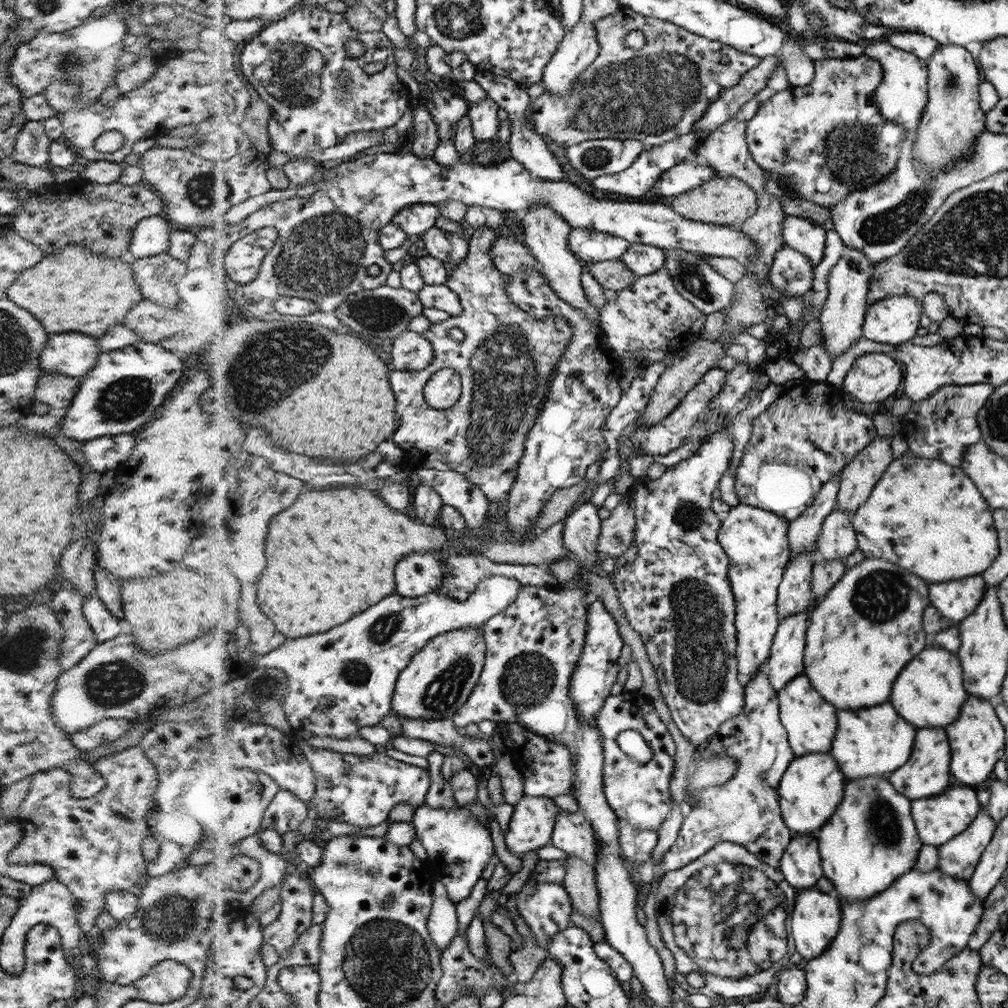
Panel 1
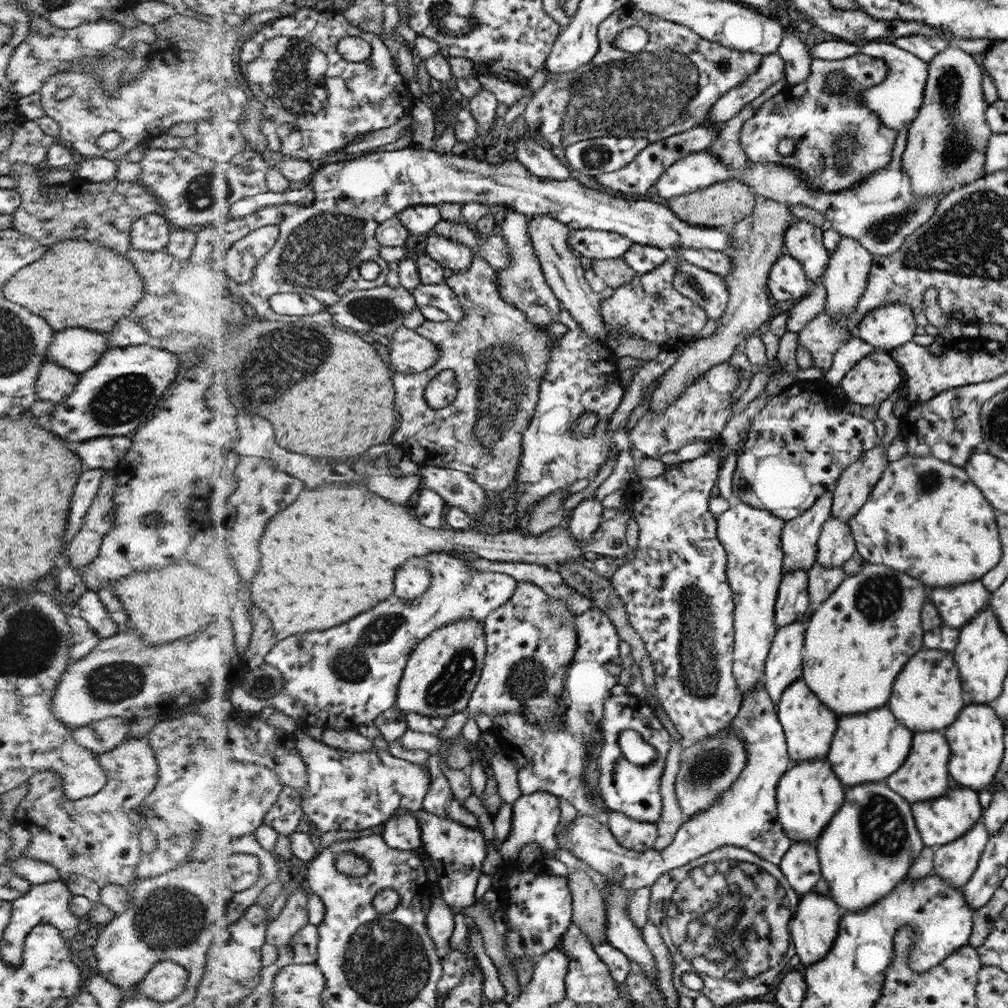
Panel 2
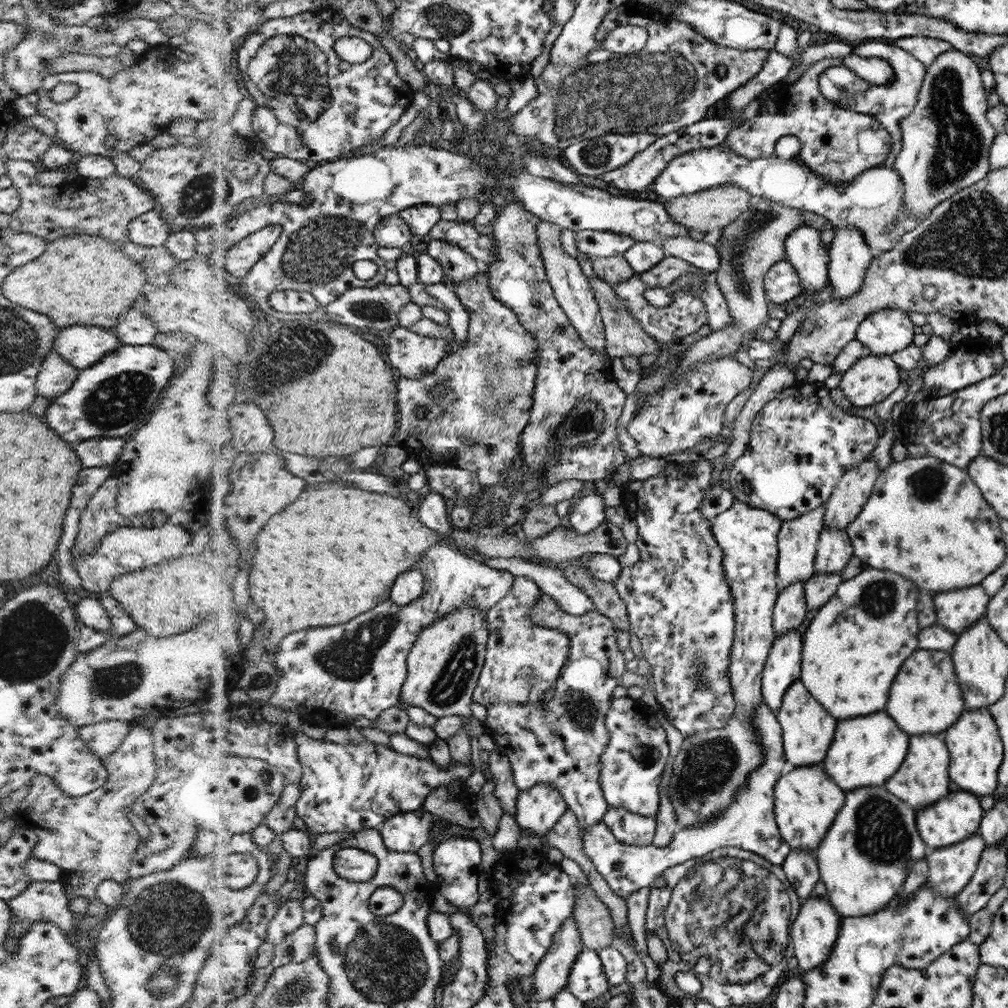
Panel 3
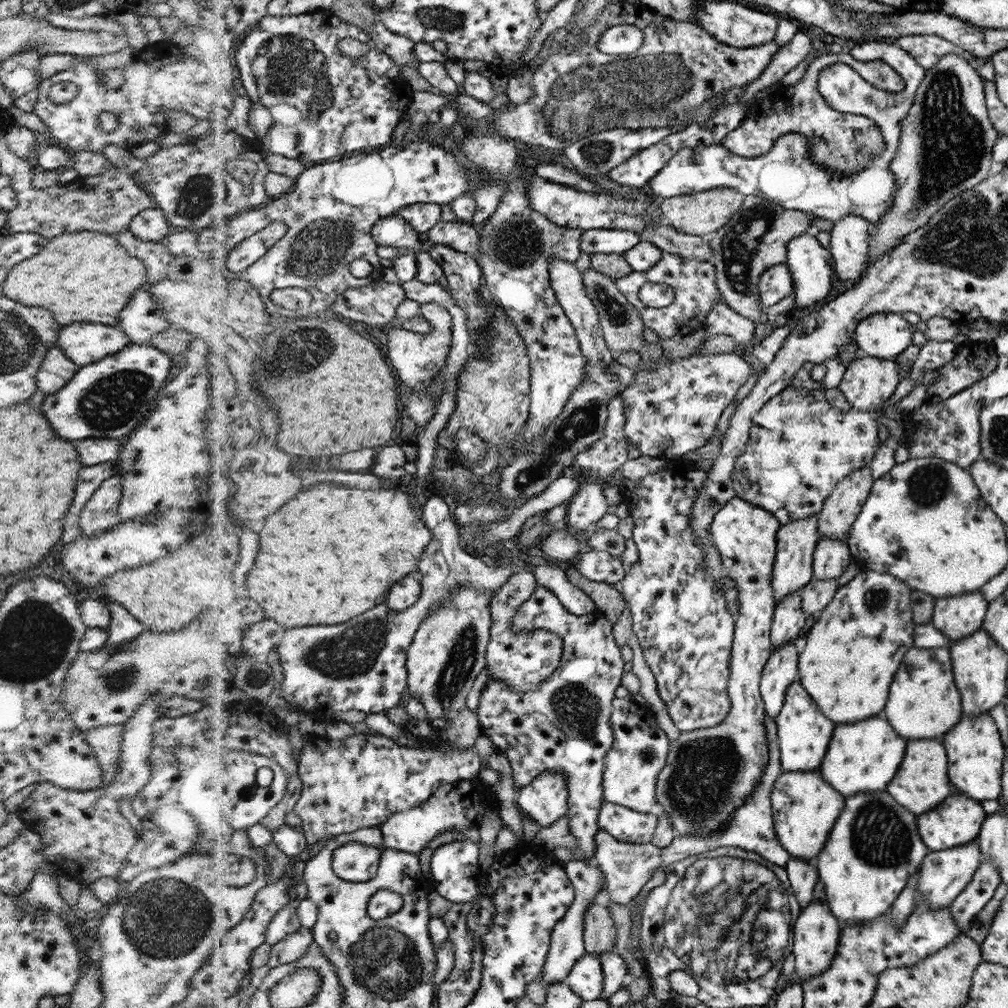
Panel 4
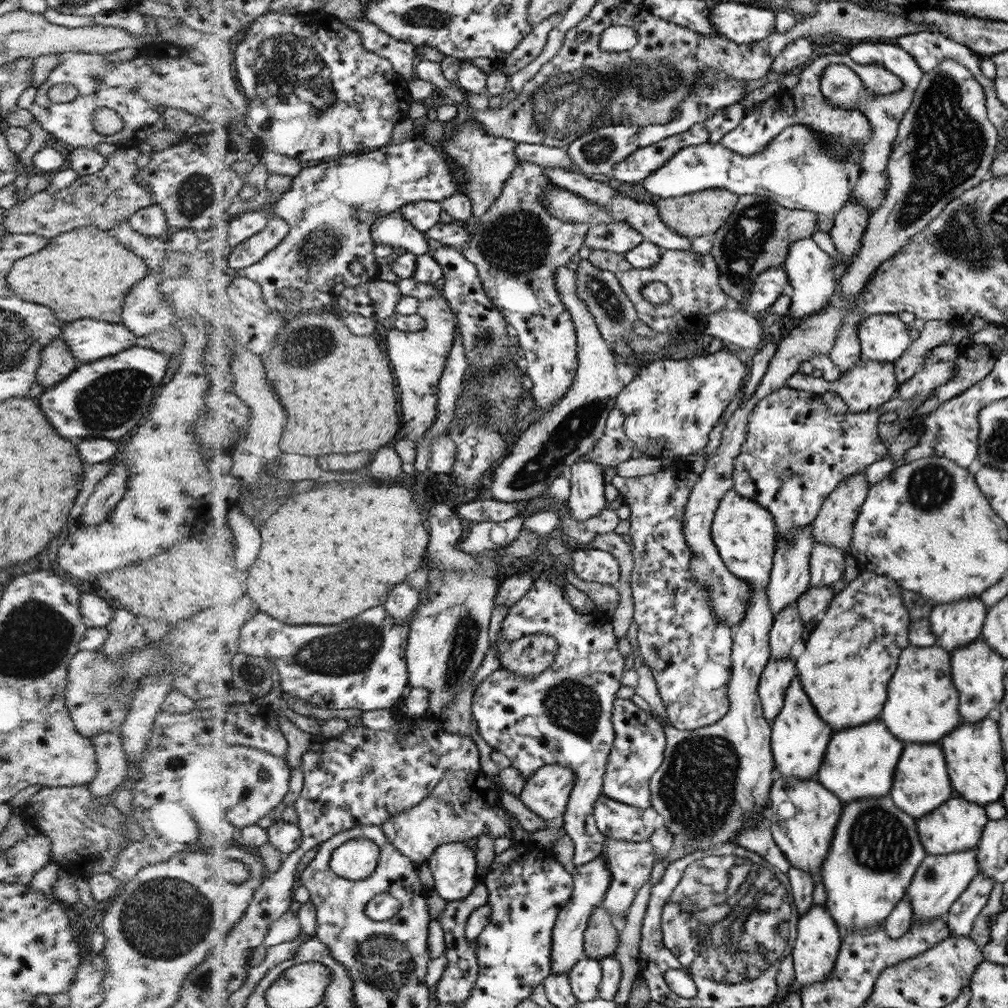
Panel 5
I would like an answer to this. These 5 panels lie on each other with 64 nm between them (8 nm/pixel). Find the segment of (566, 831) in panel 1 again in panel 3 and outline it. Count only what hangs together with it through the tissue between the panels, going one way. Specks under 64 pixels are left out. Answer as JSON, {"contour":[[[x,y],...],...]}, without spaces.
{"contour":[[[764,698],[758,712],[754,712],[754,717],[756,717],[754,725],[757,727],[757,740],[761,740],[761,748],[764,748],[764,763],[750,774],[748,783],[741,788],[736,799],[712,822],[702,823],[701,827],[682,828],[675,834],[672,842],[664,848],[658,848],[653,844],[648,846],[624,844],[602,822],[588,827],[581,834],[583,851],[588,858],[591,858],[596,870],[618,896],[626,900],[640,888],[650,886],[667,868],[676,867],[690,858],[708,855],[709,852],[724,848],[724,846],[735,846],[742,850],[755,852],[772,864],[781,866],[784,864],[792,849],[782,838],[778,828],[776,797],[774,796],[776,784],[788,760],[785,756],[784,729]]]}

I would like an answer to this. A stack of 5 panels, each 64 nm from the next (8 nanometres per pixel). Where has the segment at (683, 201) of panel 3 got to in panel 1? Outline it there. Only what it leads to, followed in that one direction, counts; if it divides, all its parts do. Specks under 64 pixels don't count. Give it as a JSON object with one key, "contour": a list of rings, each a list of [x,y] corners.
{"contour":[[[720,174],[708,183],[701,184],[692,191],[678,195],[672,201],[671,207],[682,216],[701,223],[740,226],[742,222],[756,215],[756,194],[745,181],[729,175]]]}

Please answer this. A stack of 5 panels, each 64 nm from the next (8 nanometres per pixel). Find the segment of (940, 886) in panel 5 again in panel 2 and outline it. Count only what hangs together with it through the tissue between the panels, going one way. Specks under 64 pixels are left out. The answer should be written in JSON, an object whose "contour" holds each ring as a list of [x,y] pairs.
{"contour":[[[978,823],[970,832],[953,840],[952,843],[936,847],[934,853],[934,866],[932,874],[939,876],[940,879],[949,882],[955,887],[964,887],[972,878],[974,871],[977,870],[978,863],[981,860],[982,851],[988,846],[991,834],[984,823]]]}

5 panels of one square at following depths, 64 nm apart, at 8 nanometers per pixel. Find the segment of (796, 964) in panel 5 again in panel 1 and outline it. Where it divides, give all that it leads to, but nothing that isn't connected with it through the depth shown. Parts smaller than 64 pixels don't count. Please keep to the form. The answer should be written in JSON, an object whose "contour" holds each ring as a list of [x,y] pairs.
{"contour":[[[818,888],[795,889],[794,910],[790,914],[788,933],[794,938],[796,952],[806,961],[817,959],[829,950],[840,930],[840,904],[829,893]]]}

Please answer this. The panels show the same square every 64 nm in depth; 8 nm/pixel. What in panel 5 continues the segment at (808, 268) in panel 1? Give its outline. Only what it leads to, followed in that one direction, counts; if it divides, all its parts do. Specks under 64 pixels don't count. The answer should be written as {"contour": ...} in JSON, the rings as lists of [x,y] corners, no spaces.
{"contour":[[[784,265],[761,272],[753,282],[745,304],[741,306],[742,310],[761,316],[782,293],[789,292],[788,284],[789,275],[785,272]]]}

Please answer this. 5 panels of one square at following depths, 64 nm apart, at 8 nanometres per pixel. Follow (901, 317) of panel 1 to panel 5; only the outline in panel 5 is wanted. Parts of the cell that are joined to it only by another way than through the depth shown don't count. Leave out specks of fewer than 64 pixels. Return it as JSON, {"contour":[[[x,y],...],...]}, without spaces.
{"contour":[[[872,314],[858,328],[865,360],[893,363],[911,345],[910,331],[897,314]]]}

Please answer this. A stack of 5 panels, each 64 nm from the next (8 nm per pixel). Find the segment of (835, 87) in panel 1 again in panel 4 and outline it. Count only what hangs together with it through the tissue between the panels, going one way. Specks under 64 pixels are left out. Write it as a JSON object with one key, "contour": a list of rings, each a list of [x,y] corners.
{"contour":[[[848,51],[840,54],[825,54],[820,56],[819,60],[814,60],[808,65],[806,73],[802,76],[800,81],[796,82],[794,86],[781,86],[778,92],[775,92],[767,99],[762,99],[752,110],[748,111],[748,115],[740,123],[738,128],[725,136],[721,140],[721,144],[725,145],[730,152],[737,153],[738,156],[756,157],[766,154],[777,142],[777,139],[787,132],[800,132],[805,137],[808,137],[810,144],[810,153],[812,153],[813,160],[817,164],[825,164],[826,168],[834,172],[841,172],[844,176],[850,176],[853,172],[864,170],[872,163],[872,159],[885,151],[885,136],[882,134],[878,125],[870,120],[870,117],[862,115],[854,115],[850,113],[838,112],[833,106],[830,106],[826,98],[822,96],[821,86],[821,72],[830,65],[844,63],[851,66],[868,84],[872,84],[878,90],[886,91],[900,91],[904,88],[900,75],[884,61],[866,61],[862,62],[856,60]]]}

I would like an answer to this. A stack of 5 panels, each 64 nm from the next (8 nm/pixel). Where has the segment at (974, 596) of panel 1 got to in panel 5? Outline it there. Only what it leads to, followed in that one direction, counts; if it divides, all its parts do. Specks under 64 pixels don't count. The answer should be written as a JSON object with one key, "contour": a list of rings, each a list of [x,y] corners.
{"contour":[[[974,597],[936,605],[928,619],[938,638],[936,645],[954,652],[981,636],[986,616],[985,603]]]}

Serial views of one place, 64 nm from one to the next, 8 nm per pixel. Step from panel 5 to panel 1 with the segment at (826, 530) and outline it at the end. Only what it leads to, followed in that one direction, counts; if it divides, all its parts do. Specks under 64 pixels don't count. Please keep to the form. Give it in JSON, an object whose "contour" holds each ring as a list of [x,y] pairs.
{"contour":[[[877,436],[840,474],[837,510],[853,514],[866,503],[892,462],[890,438]]]}

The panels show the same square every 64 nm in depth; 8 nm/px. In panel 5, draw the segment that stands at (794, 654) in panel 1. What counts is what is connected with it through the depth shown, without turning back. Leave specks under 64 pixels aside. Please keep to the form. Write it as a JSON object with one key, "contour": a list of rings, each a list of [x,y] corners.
{"contour":[[[771,658],[769,660],[760,682],[762,709],[767,721],[772,722],[781,713],[786,688],[790,686],[792,678],[796,676],[795,668],[796,662],[793,659]]]}

